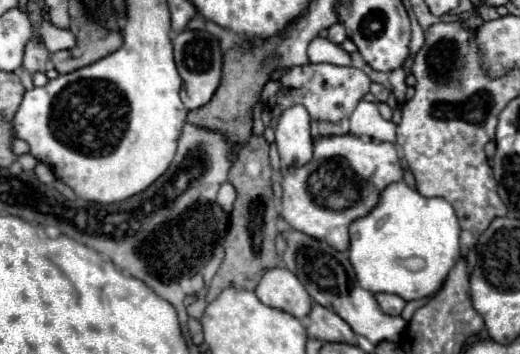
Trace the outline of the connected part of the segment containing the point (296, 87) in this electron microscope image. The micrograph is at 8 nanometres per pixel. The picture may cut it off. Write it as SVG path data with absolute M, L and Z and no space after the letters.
M302 65L302 67L290 67L280 77L280 89L276 95L276 105L270 109L272 117L280 117L284 109L292 105L304 105L312 119L316 121L330 121L340 123L352 115L362 95L370 91L370 79L360 69L354 67L338 67L338 65Z

